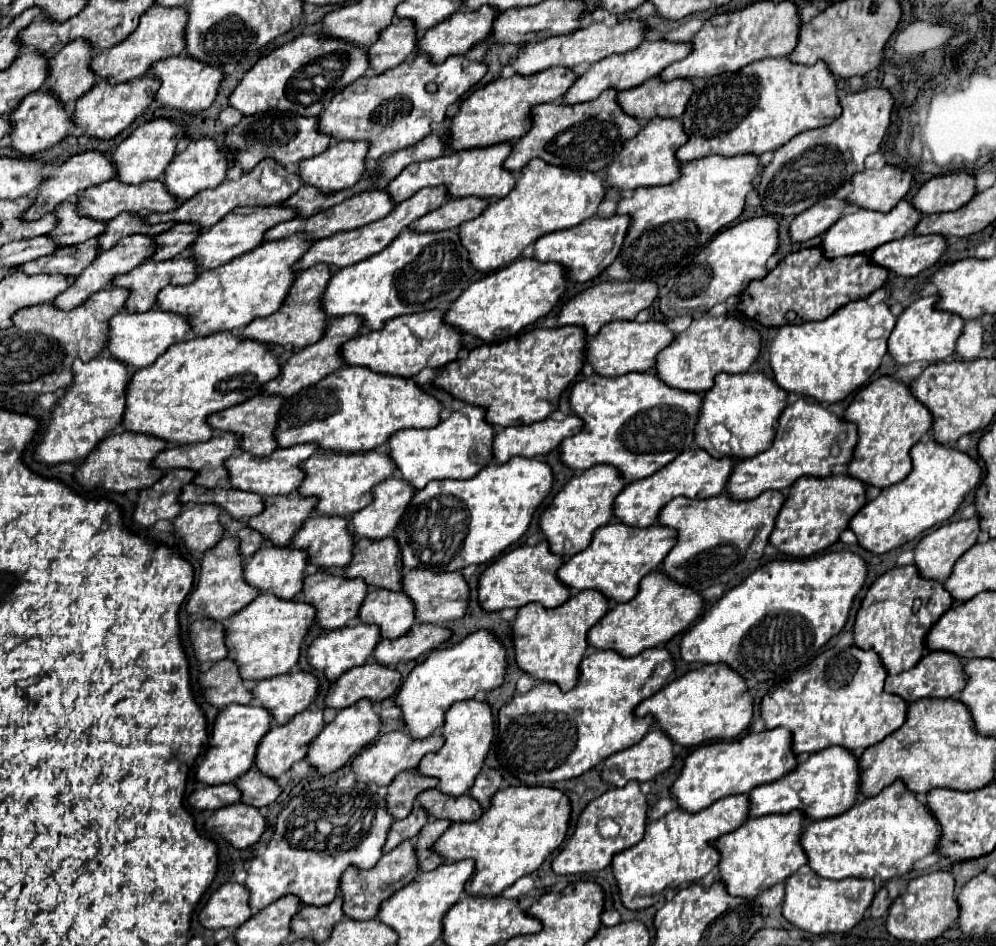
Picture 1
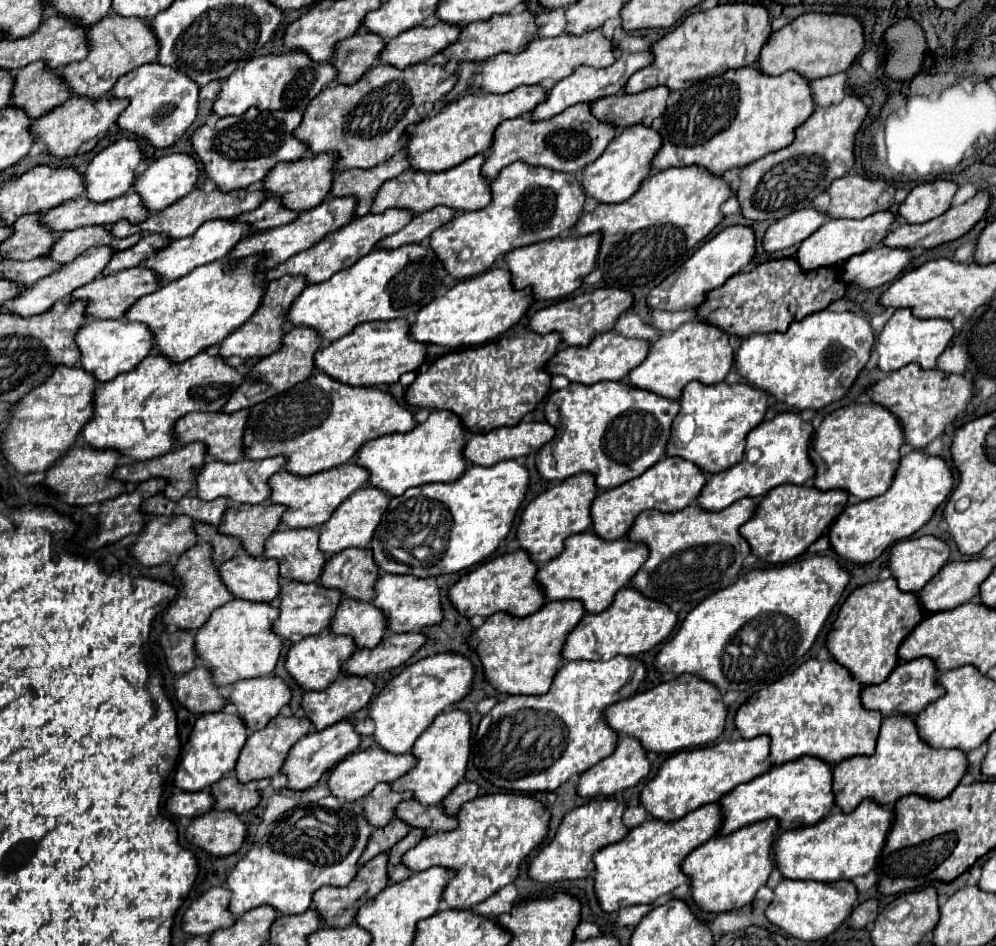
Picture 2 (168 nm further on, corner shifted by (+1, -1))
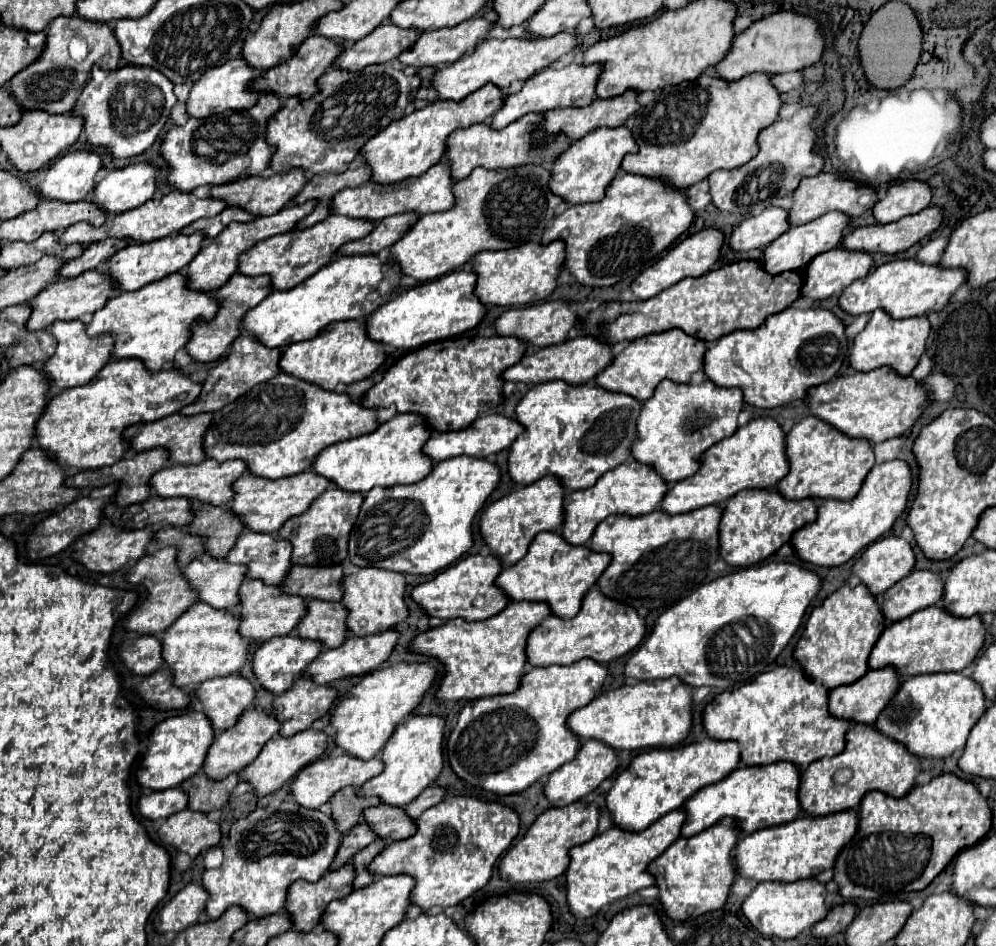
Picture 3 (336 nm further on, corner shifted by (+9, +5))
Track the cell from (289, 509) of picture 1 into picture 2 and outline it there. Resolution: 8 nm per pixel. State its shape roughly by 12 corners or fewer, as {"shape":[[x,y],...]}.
{"shape":[[228,503],[218,533],[236,537],[250,557],[286,509],[272,503]]}

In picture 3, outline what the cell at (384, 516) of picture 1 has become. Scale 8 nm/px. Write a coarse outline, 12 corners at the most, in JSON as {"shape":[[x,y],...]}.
{"shape":[[326,489],[278,531],[292,563],[348,557],[362,495]]}

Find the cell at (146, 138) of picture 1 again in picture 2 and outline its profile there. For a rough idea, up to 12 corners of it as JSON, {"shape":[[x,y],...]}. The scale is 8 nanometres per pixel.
{"shape":[[134,139],[102,149],[82,171],[86,197],[128,193],[142,153]]}

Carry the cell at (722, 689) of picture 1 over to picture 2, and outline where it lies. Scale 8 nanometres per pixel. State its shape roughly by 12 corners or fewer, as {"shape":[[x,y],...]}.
{"shape":[[686,675],[612,703],[604,721],[646,751],[724,731],[722,693]]}

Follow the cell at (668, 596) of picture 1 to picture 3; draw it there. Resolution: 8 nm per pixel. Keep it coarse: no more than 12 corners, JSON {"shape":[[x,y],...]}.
{"shape":[[598,587],[574,619],[552,615],[530,633],[538,667],[634,651],[646,619]]}

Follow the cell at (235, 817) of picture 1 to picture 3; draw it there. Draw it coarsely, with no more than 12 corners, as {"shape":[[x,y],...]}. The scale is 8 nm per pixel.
{"shape":[[184,809],[158,827],[162,845],[198,857],[220,843],[220,823]]}

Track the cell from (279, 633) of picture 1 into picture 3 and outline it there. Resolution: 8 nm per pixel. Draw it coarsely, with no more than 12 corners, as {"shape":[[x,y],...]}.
{"shape":[[198,601],[166,629],[178,687],[240,671],[238,613]]}

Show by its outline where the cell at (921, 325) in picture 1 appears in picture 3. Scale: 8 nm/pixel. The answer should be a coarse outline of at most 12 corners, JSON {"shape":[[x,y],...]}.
{"shape":[[872,313],[850,365],[910,375],[932,333],[926,317]]}

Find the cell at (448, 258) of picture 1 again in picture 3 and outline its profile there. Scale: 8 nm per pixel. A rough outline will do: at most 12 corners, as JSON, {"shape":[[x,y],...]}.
{"shape":[[342,255],[272,291],[242,325],[266,347],[364,319],[414,287],[394,261]]}

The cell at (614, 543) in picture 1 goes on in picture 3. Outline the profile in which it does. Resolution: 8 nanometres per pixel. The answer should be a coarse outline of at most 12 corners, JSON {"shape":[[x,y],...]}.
{"shape":[[540,533],[496,583],[578,615],[610,555]]}

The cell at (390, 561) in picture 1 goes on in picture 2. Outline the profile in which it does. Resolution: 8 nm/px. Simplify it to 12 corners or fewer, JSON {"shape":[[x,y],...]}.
{"shape":[[344,549],[326,561],[320,585],[358,601],[374,597],[380,569],[370,551]]}

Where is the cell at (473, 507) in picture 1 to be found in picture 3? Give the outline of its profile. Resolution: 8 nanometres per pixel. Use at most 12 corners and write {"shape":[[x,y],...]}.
{"shape":[[478,457],[374,487],[350,561],[430,575],[474,545],[500,483]]}

